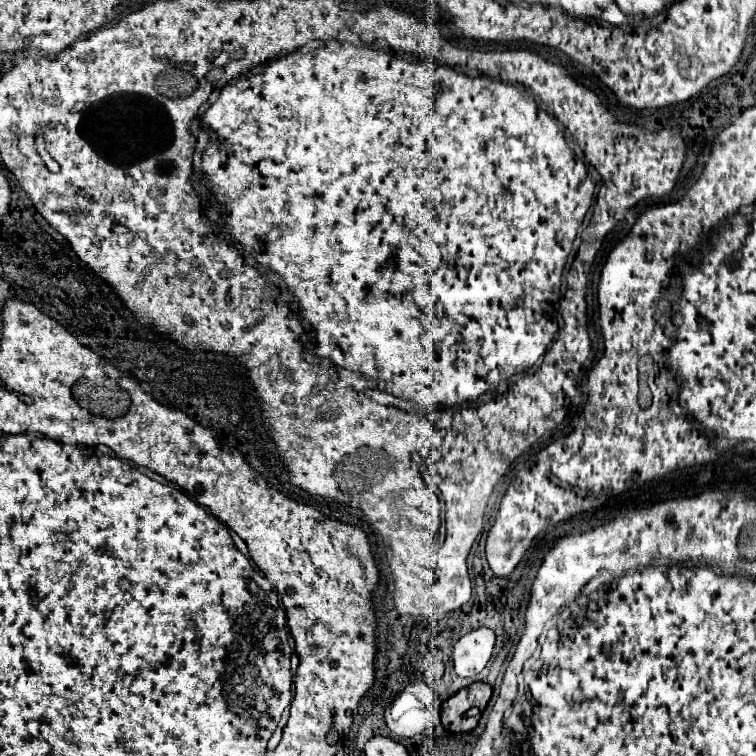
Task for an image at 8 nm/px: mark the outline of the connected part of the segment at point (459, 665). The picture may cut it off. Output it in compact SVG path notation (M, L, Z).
M488 627L470 631L464 637L460 637L452 653L454 671L460 677L476 677L490 661L494 643L496 643L496 635Z

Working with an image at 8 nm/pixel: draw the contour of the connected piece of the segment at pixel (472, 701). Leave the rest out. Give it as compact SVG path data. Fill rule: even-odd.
M472 683L460 689L442 705L442 725L452 733L472 731L478 725L480 713L486 709L492 697L492 687L486 683Z

